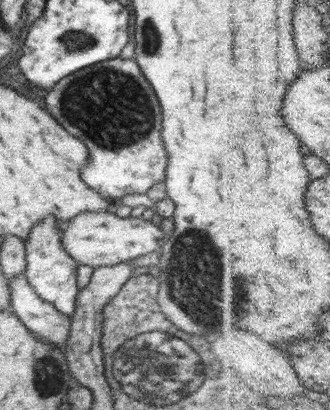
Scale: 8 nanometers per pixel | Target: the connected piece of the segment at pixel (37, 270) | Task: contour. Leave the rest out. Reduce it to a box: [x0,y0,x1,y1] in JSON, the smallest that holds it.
[25,215,79,318]

